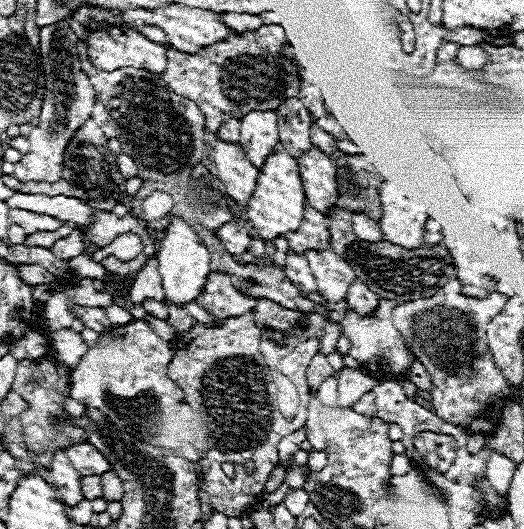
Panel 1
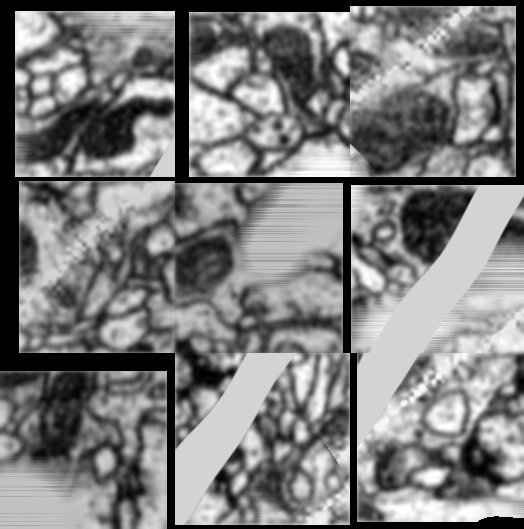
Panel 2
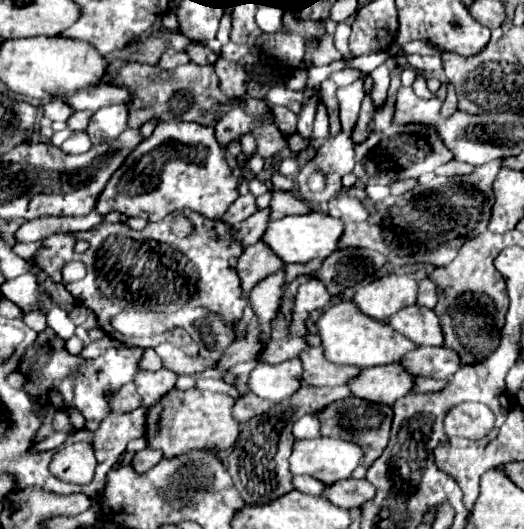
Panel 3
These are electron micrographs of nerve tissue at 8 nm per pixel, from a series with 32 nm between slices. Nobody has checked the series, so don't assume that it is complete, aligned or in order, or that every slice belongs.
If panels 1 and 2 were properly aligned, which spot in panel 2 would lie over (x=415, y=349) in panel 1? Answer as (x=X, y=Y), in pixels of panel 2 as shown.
(x=192, y=236)

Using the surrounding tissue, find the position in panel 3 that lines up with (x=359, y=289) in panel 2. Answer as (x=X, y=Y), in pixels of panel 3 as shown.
(x=48, y=331)

